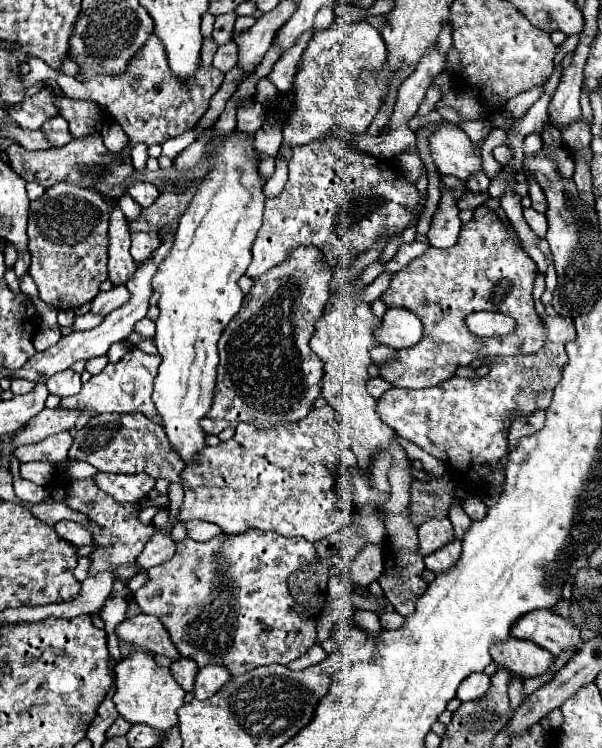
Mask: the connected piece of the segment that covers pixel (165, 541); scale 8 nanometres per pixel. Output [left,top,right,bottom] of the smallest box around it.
[139,529,175,569]

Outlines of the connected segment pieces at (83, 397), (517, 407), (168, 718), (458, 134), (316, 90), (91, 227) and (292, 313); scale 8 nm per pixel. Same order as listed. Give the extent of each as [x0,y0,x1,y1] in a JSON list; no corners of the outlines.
[[61,349,161,425],[377,317,575,483],[113,651,185,731],[429,121,481,181],[283,21,385,147],[29,183,113,309],[201,247,333,435]]

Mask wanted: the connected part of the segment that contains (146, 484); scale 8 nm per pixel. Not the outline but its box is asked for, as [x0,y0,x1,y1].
[93,473,155,503]

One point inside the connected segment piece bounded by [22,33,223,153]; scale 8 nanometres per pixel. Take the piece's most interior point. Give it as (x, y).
(147, 101)

